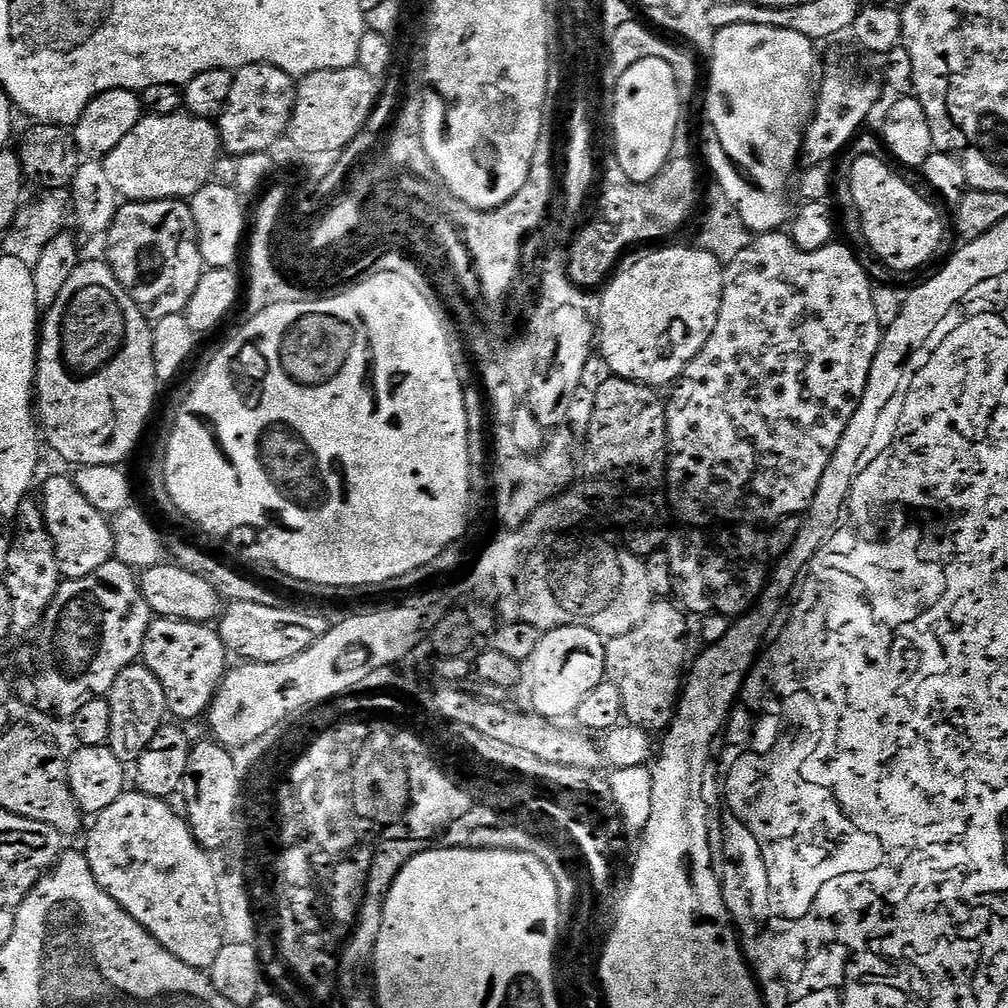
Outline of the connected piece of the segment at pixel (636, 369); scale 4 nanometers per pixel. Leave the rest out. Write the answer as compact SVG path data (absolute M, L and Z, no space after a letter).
M695 246L660 248L657 252L648 252L641 260L626 265L609 282L608 289L600 300L598 356L608 365L609 373L649 386L671 385L679 381L698 350L706 346L706 338L714 334L722 302L724 270L725 265L714 258L714 254L706 254Z

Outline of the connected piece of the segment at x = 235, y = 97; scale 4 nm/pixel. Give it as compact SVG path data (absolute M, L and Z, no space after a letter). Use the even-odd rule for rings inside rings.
M251 64L235 69L230 98L226 98L226 110L222 110L218 121L221 149L237 158L275 149L275 144L283 141L288 131L297 83L297 77L273 64Z

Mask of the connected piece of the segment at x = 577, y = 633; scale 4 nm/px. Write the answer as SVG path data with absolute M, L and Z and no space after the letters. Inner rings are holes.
M555 628L541 635L538 648L530 661L532 668L532 708L535 715L553 722L575 717L578 706L594 686L605 683L605 637L585 628Z

